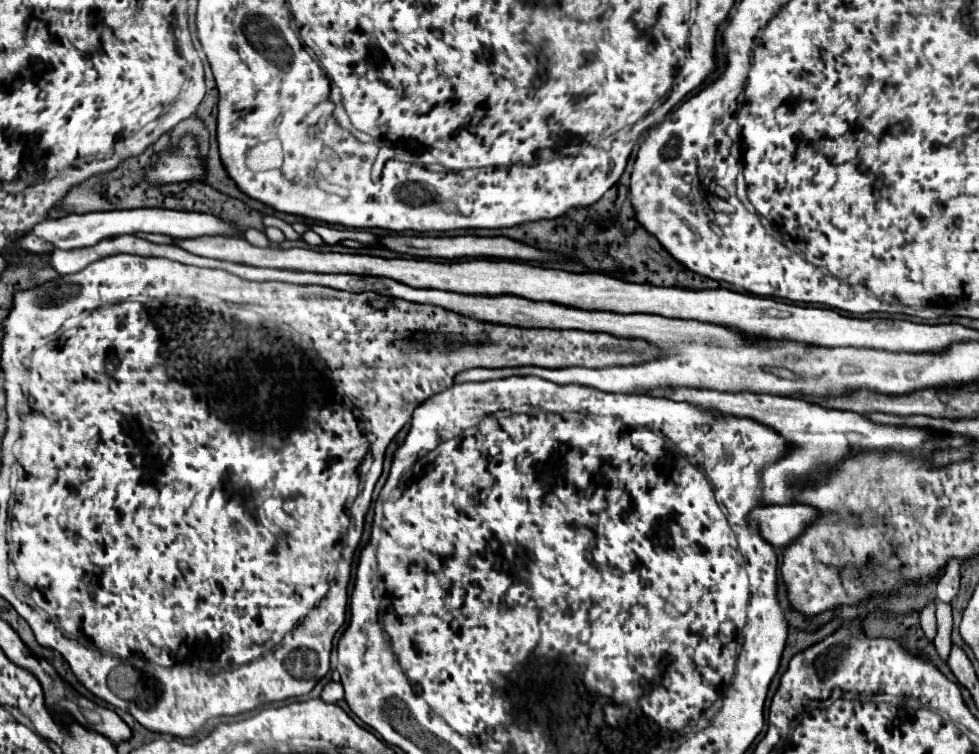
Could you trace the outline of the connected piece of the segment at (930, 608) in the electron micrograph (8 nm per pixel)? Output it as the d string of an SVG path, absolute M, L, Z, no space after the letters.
M932 602L928 604L920 614L920 626L930 641L933 641L936 636L937 623L935 612L936 603Z

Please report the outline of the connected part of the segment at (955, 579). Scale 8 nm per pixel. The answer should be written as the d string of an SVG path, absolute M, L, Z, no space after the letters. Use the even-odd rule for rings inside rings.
M948 563L944 577L938 581L936 597L940 601L952 601L958 595L958 589L960 589L960 567L952 567Z

